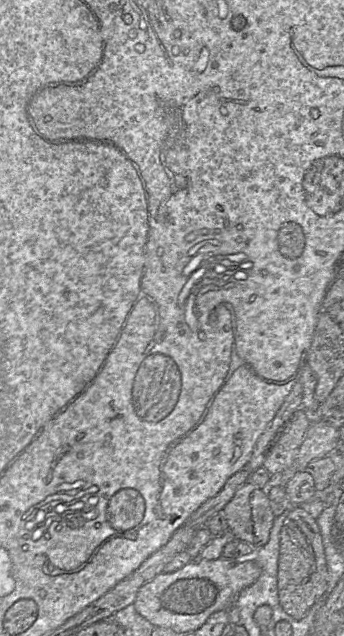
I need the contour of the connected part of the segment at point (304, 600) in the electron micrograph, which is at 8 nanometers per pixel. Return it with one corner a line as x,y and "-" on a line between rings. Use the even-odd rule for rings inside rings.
292,506
280,530
278,595
282,609
293,619
304,618
318,600
328,596
325,548
316,519
303,506

